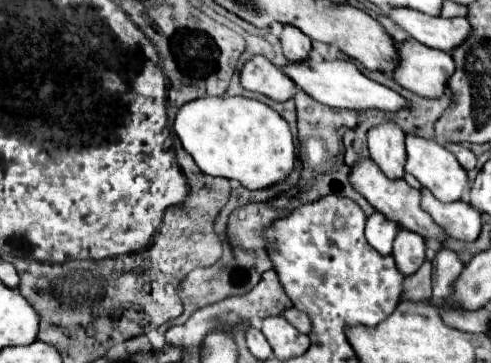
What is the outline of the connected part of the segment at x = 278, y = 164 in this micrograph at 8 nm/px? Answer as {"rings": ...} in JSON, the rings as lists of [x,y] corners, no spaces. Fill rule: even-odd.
{"rings":[[[229,95],[195,99],[179,109],[175,133],[205,175],[235,179],[249,191],[273,187],[295,169],[297,155],[287,121],[255,99]]]}

